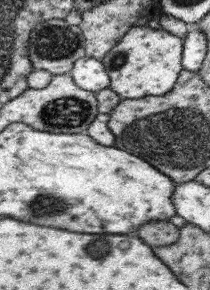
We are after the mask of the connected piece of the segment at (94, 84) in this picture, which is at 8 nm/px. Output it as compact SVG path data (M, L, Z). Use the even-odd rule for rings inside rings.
M86 55L72 63L68 74L76 86L93 93L109 85L107 71L104 70L101 61Z

